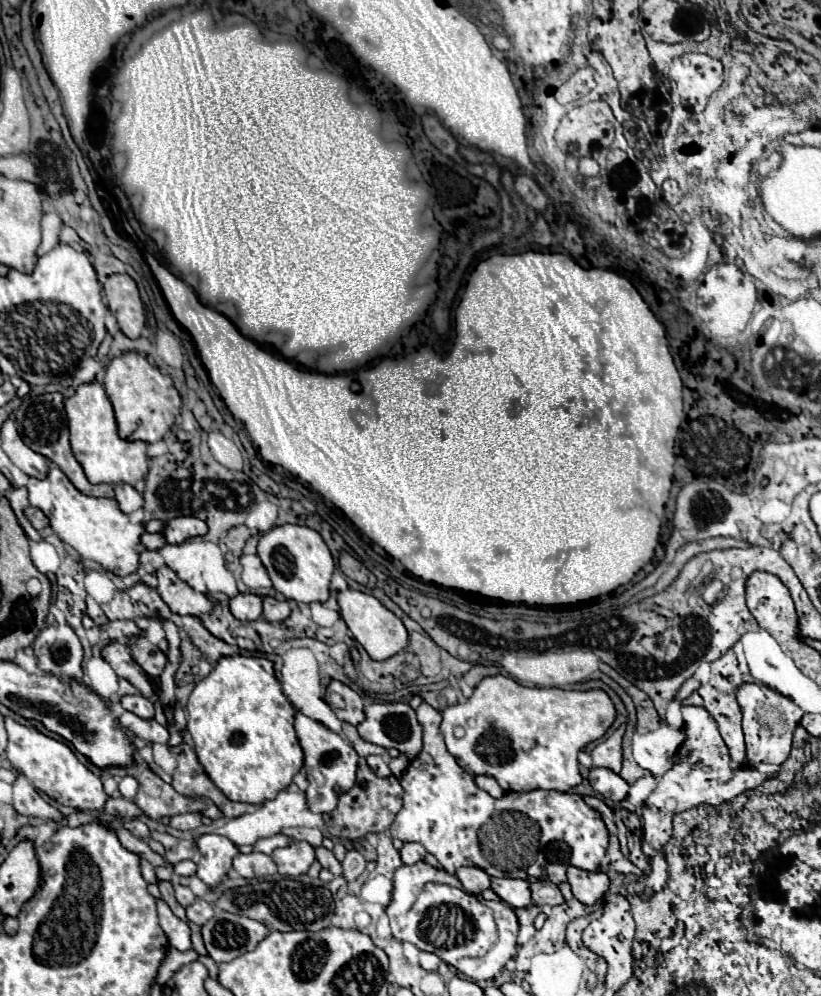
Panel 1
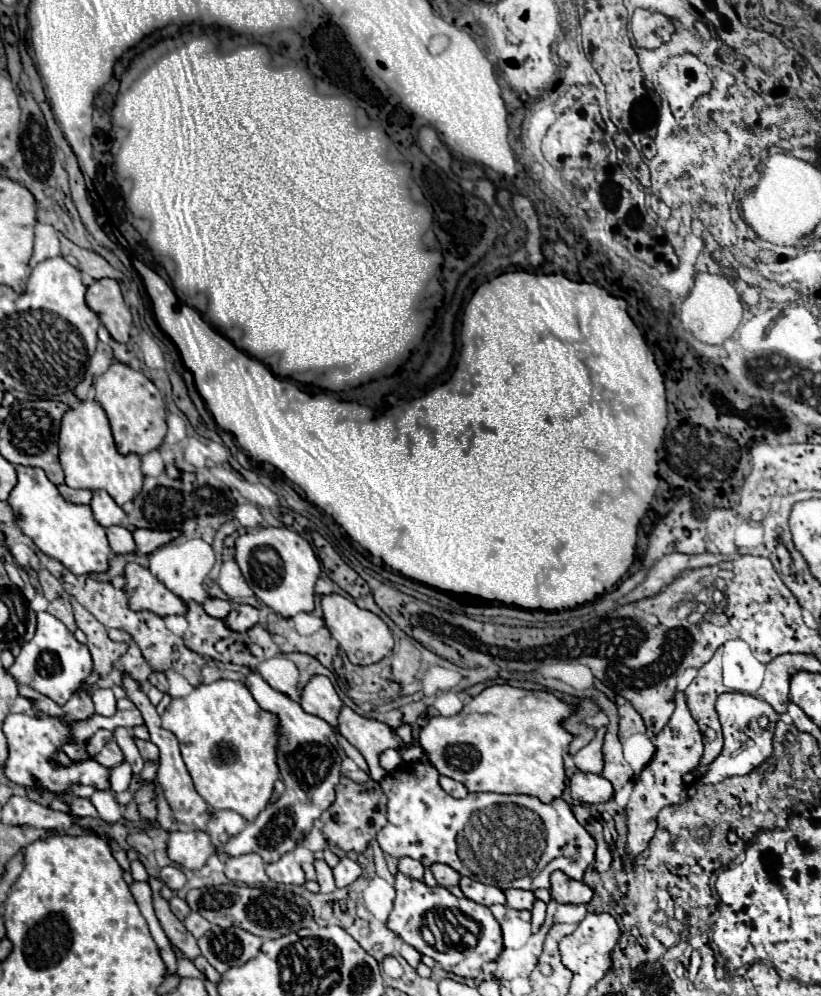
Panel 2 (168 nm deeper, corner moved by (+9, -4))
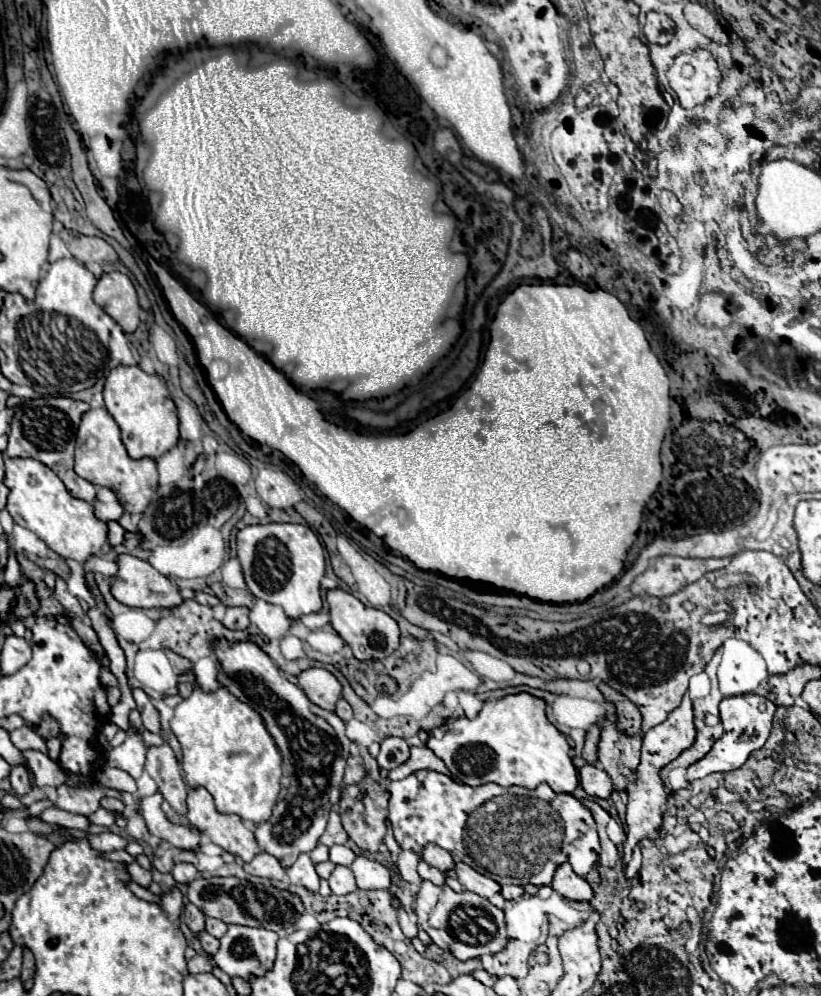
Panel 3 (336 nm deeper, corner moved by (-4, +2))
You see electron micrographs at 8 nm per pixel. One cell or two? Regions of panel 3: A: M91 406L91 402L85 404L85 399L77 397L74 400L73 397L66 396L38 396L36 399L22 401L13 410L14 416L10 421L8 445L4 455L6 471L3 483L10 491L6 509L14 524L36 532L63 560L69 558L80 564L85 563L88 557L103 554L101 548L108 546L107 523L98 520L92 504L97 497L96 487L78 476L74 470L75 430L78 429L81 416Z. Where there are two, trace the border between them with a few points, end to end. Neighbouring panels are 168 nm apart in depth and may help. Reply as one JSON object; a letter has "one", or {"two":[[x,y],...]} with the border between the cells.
{"A":{"two":[[5,454],[10,457],[28,456],[38,459],[60,479],[72,495],[92,502]]}}

